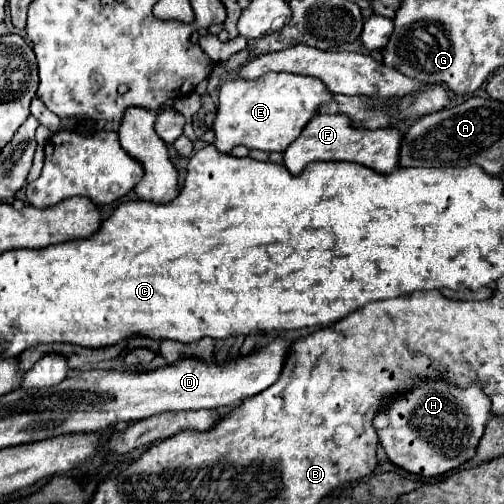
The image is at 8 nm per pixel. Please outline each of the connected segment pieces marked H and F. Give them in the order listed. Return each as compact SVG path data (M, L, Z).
M425 381L415 391L395 397L373 421L389 461L407 473L439 477L467 463L477 449L485 423L489 421L489 399L479 385L457 389L447 381Z
M313 115L301 135L285 149L283 159L291 175L299 175L313 161L349 161L379 173L389 173L399 165L399 143L403 133L397 129L353 129L345 115Z

